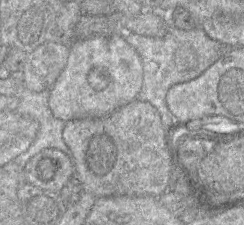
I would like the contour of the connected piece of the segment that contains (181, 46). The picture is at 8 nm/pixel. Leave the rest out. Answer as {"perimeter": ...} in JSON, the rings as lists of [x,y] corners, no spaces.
{"perimeter":[[[173,25],[168,27],[163,37],[125,33],[125,38],[138,52],[143,63],[143,83],[137,99],[149,102],[158,110],[166,131],[175,122],[166,103],[168,90],[175,84],[188,82],[200,76],[225,53],[226,46],[211,39],[202,28],[183,30]]]}

